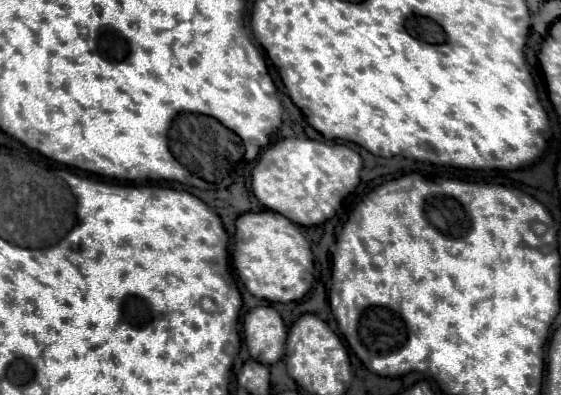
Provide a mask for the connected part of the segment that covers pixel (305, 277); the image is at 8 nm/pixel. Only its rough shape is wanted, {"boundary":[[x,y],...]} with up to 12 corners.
{"boundary":[[272,210],[236,220],[232,262],[248,292],[300,300],[308,240]]}

